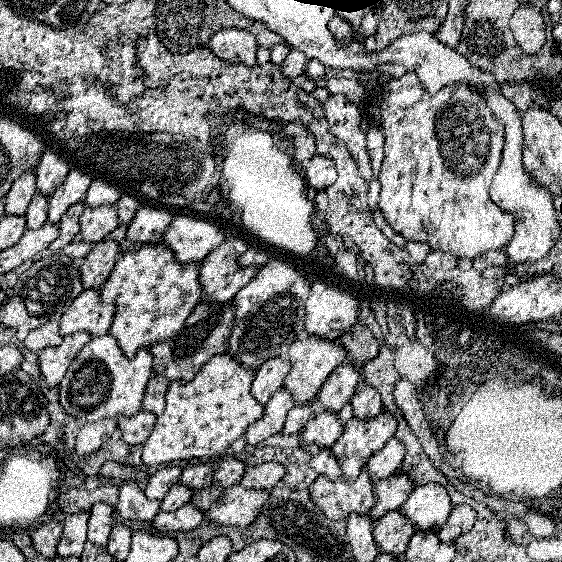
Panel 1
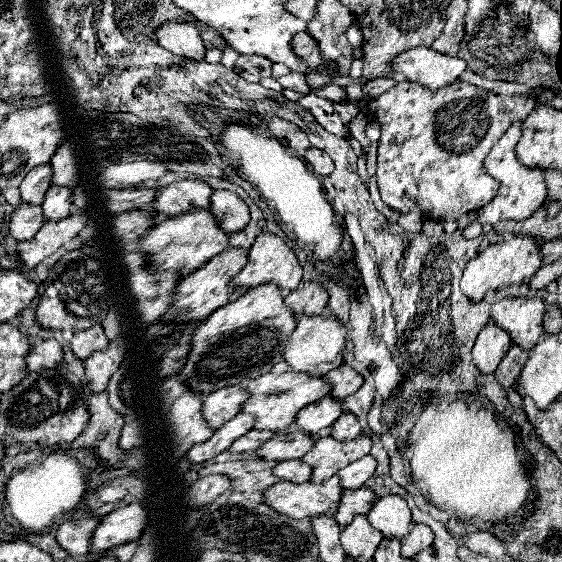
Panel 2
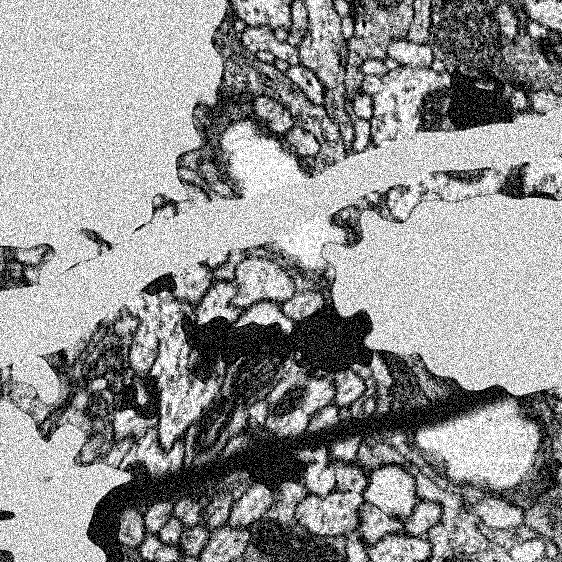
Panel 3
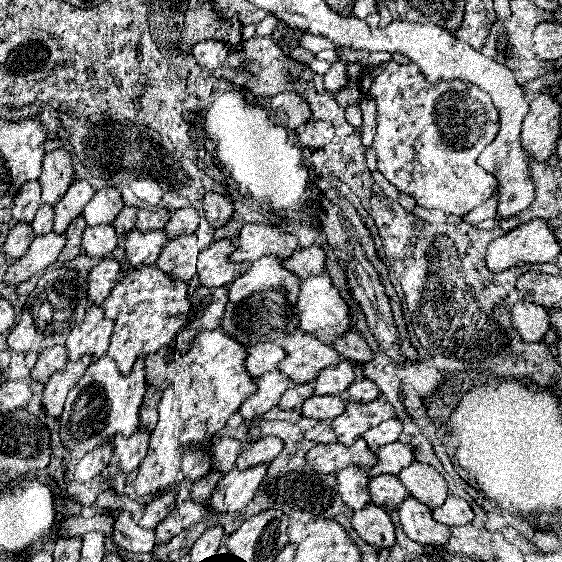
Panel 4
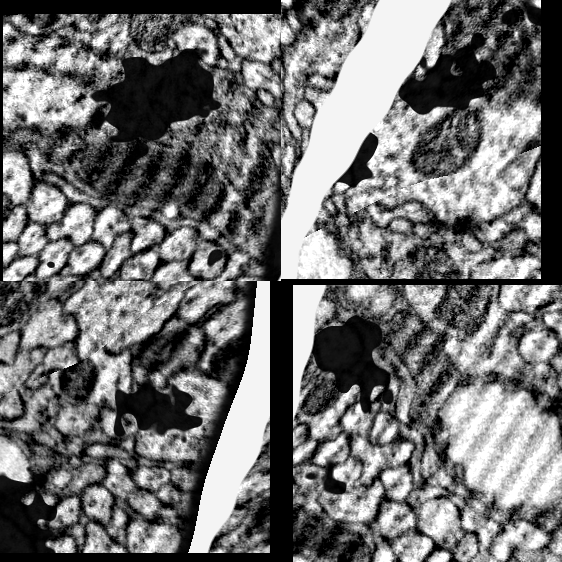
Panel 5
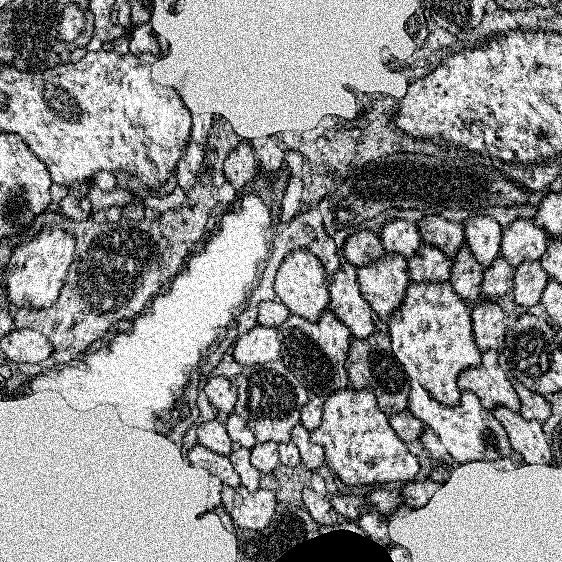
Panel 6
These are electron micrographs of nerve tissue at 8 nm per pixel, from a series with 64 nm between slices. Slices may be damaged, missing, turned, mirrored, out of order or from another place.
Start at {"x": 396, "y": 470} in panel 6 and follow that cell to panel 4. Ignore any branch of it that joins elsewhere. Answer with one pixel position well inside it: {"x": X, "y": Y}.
{"x": 196, "y": 394}

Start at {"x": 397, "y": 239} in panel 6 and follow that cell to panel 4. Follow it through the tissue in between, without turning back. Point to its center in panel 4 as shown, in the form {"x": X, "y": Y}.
{"x": 186, "y": 221}

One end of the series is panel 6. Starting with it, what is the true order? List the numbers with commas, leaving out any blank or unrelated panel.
6, 5, 3, 2, 1, 4

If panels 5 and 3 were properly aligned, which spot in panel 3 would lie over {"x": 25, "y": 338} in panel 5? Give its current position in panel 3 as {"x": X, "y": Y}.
{"x": 115, "y": 435}

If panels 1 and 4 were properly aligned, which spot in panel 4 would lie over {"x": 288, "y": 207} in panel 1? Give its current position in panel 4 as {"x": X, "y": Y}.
{"x": 289, "y": 174}

